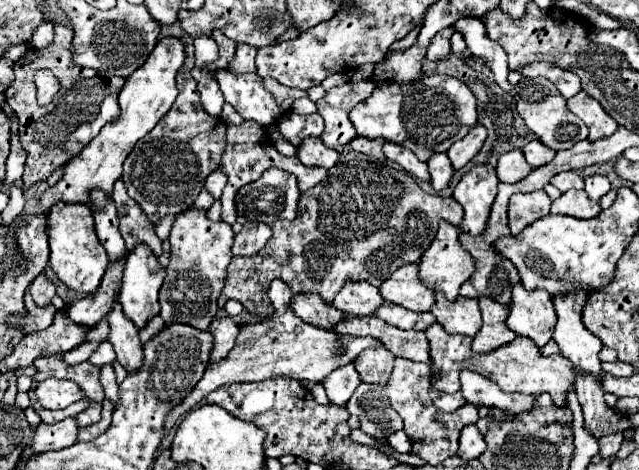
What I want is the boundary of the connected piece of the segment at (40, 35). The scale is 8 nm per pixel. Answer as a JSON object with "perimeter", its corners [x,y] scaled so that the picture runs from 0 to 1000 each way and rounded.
{"perimeter":[[[67,49],[49,79],[45,100],[58,100],[58,104],[74,104],[74,96],[80,96],[83,87],[83,49]]]}

